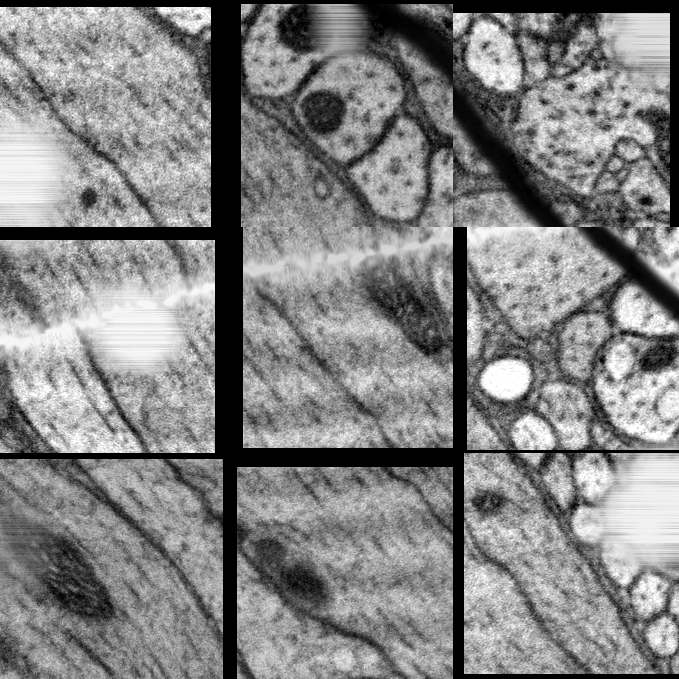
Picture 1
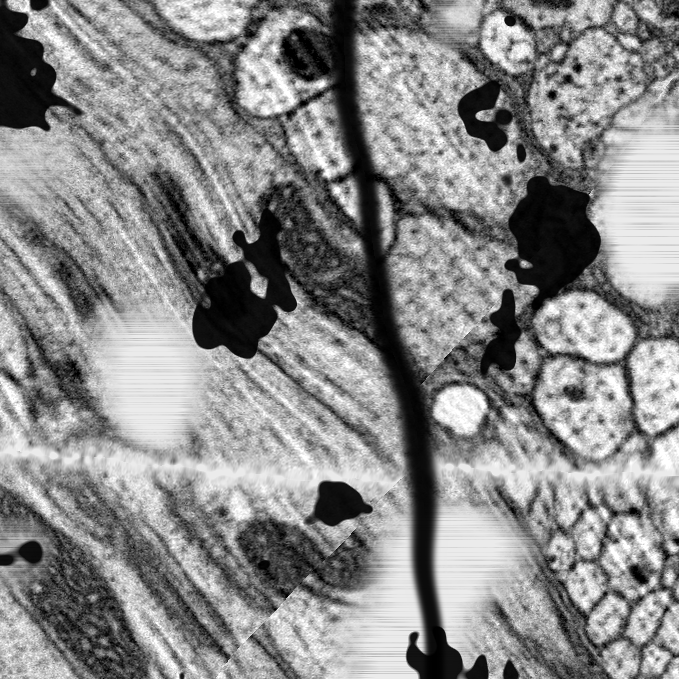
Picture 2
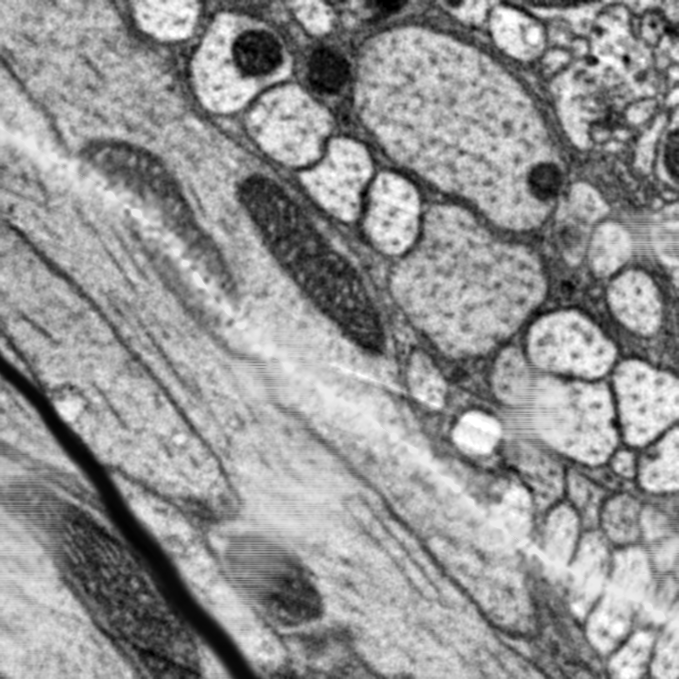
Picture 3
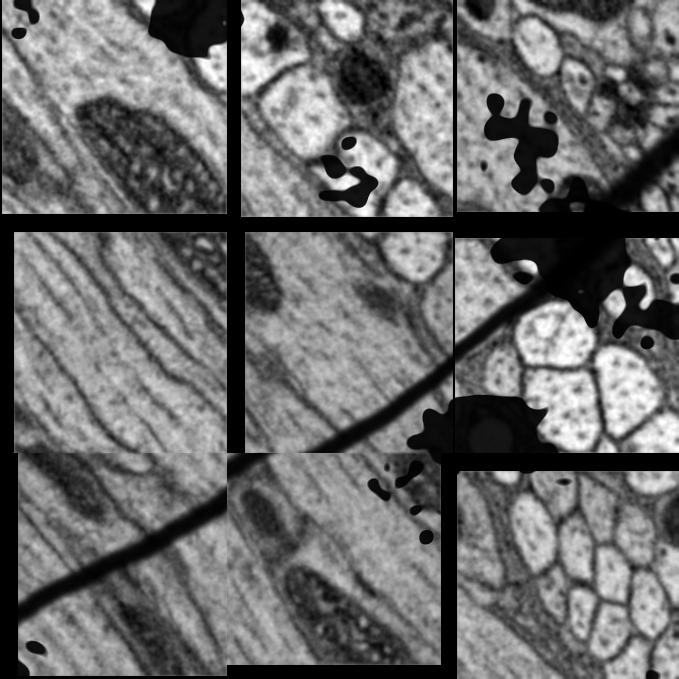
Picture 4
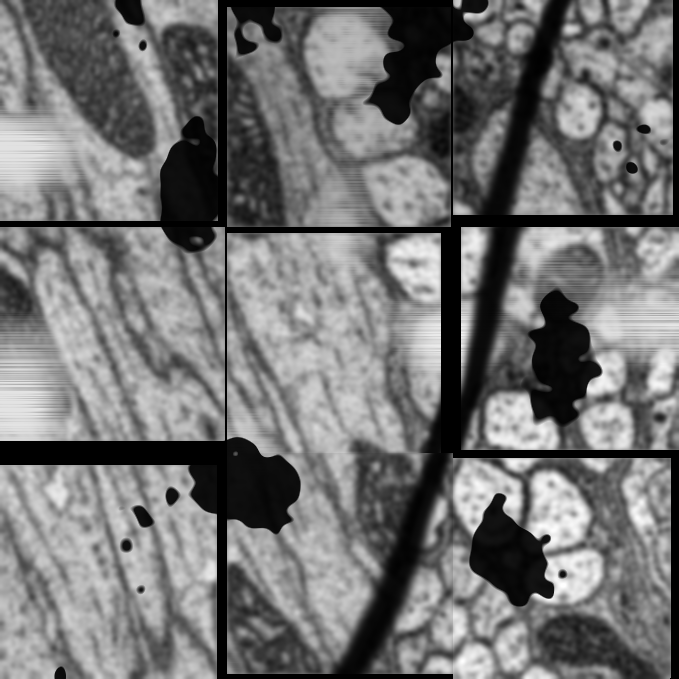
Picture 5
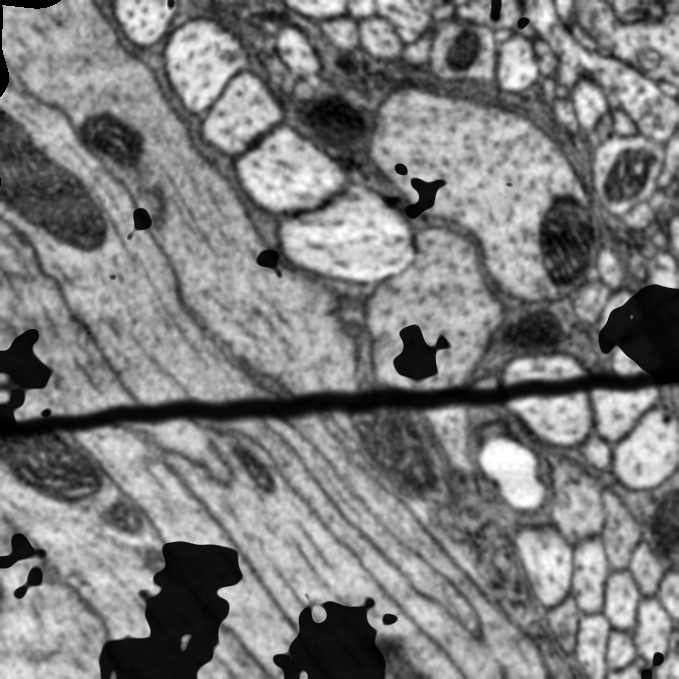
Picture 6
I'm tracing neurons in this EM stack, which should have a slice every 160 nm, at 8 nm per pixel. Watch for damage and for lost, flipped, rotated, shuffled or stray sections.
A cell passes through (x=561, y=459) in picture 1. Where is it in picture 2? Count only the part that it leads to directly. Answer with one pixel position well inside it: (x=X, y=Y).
(x=542, y=522)

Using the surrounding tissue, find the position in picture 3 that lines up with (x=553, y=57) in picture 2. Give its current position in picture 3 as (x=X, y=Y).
(x=569, y=38)

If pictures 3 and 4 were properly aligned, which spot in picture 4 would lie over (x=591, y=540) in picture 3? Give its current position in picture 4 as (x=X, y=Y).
(x=598, y=538)

